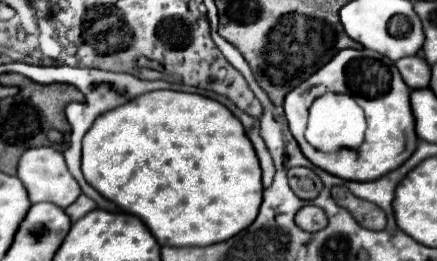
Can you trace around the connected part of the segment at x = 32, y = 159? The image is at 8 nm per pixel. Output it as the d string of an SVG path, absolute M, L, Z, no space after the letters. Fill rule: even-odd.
M50 146L30 148L28 152L24 152L22 158L20 158L20 164L18 164L18 178L22 180L32 204L36 204L36 202L52 202L52 204L56 204L60 208L68 208L80 196L80 186L72 178L72 174L68 172L62 152L58 152L58 150L50 148Z

